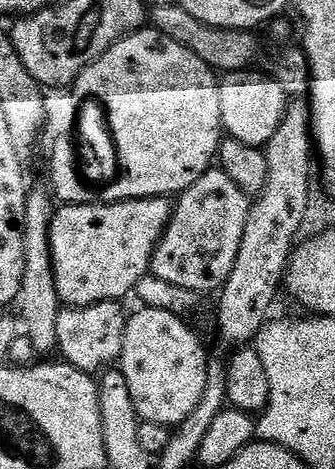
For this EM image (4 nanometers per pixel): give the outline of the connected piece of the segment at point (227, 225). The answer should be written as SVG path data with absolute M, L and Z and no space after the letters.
M221 168L206 170L204 176L200 176L200 180L196 180L196 184L192 184L174 202L174 215L164 236L158 241L154 259L150 261L152 274L176 288L191 290L198 296L204 296L209 290L221 291L236 268L240 244L244 241L244 228L248 228L251 205L251 195L243 192L240 184L236 184L236 180L232 180Z

